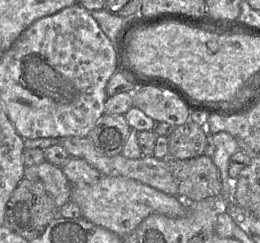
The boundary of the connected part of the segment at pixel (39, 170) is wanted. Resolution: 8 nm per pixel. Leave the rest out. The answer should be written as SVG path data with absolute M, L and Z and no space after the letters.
M44 161L38 165L25 167L24 178L39 183L52 195L58 208L70 201L72 185L64 175L62 167Z

